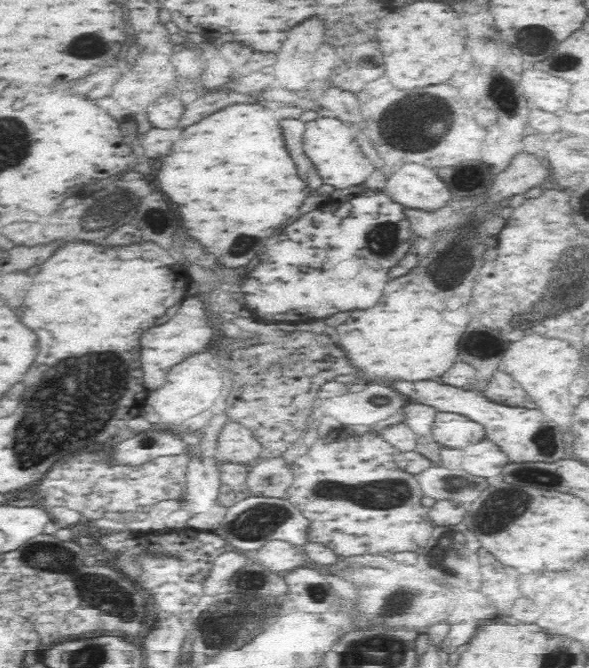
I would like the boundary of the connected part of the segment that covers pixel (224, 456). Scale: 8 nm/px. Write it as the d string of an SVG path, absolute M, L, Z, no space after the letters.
M225 423L215 442L215 453L221 461L247 465L263 456L262 443L242 424Z

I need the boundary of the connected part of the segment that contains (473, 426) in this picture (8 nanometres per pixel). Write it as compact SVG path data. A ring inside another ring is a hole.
M444 411L437 413L427 444L438 455L448 455L452 451L458 454L485 438L485 428L481 424Z

